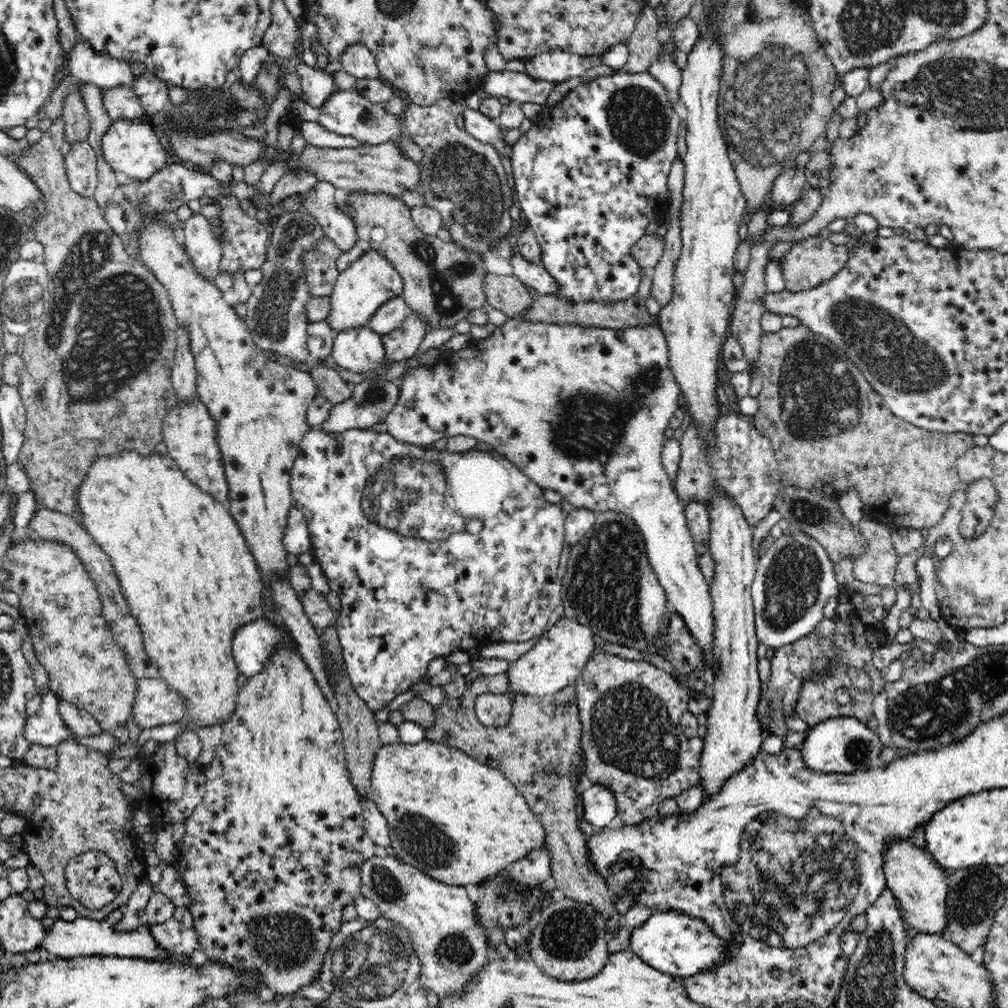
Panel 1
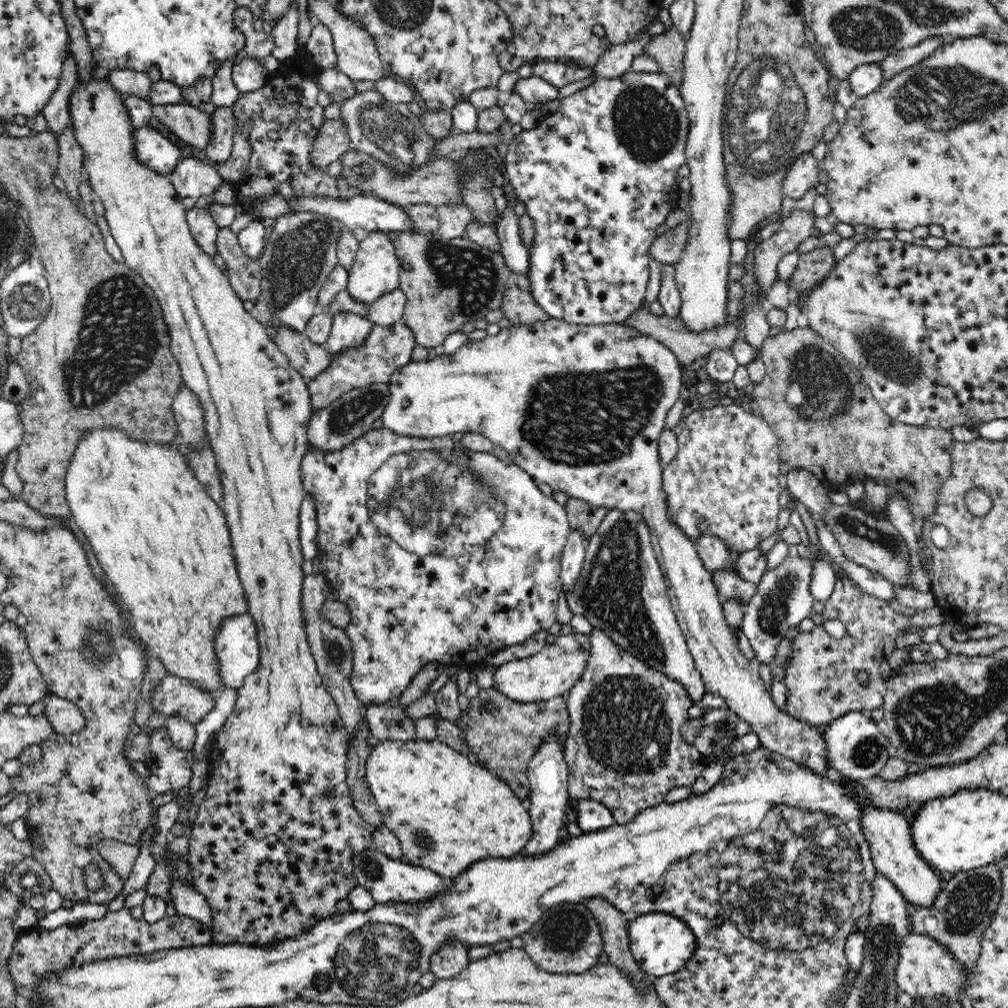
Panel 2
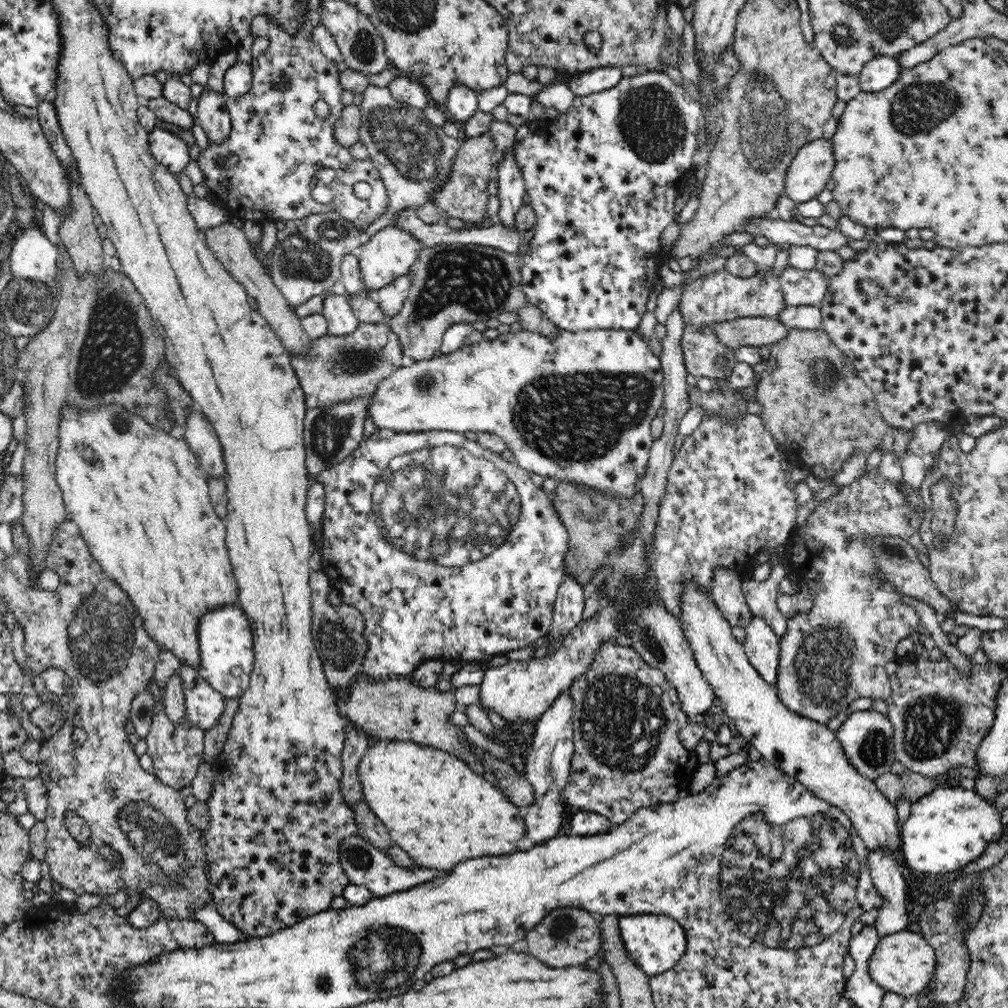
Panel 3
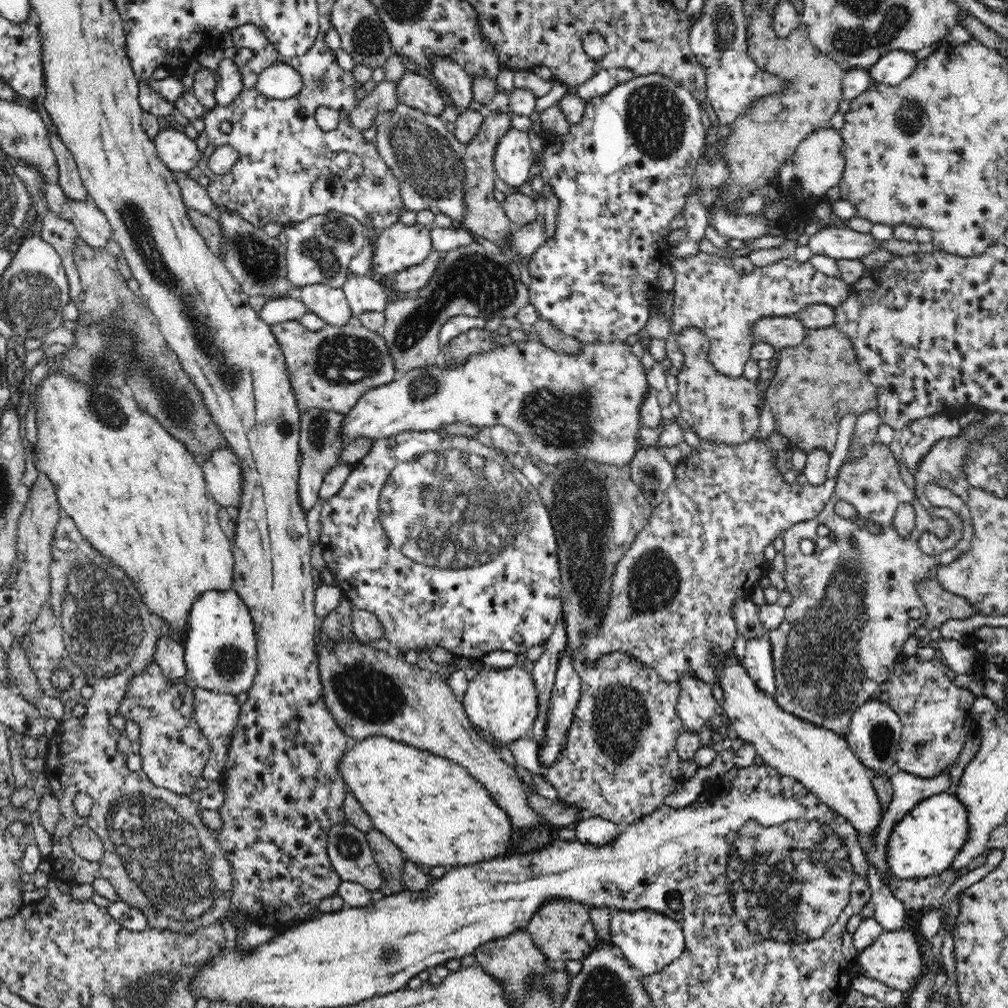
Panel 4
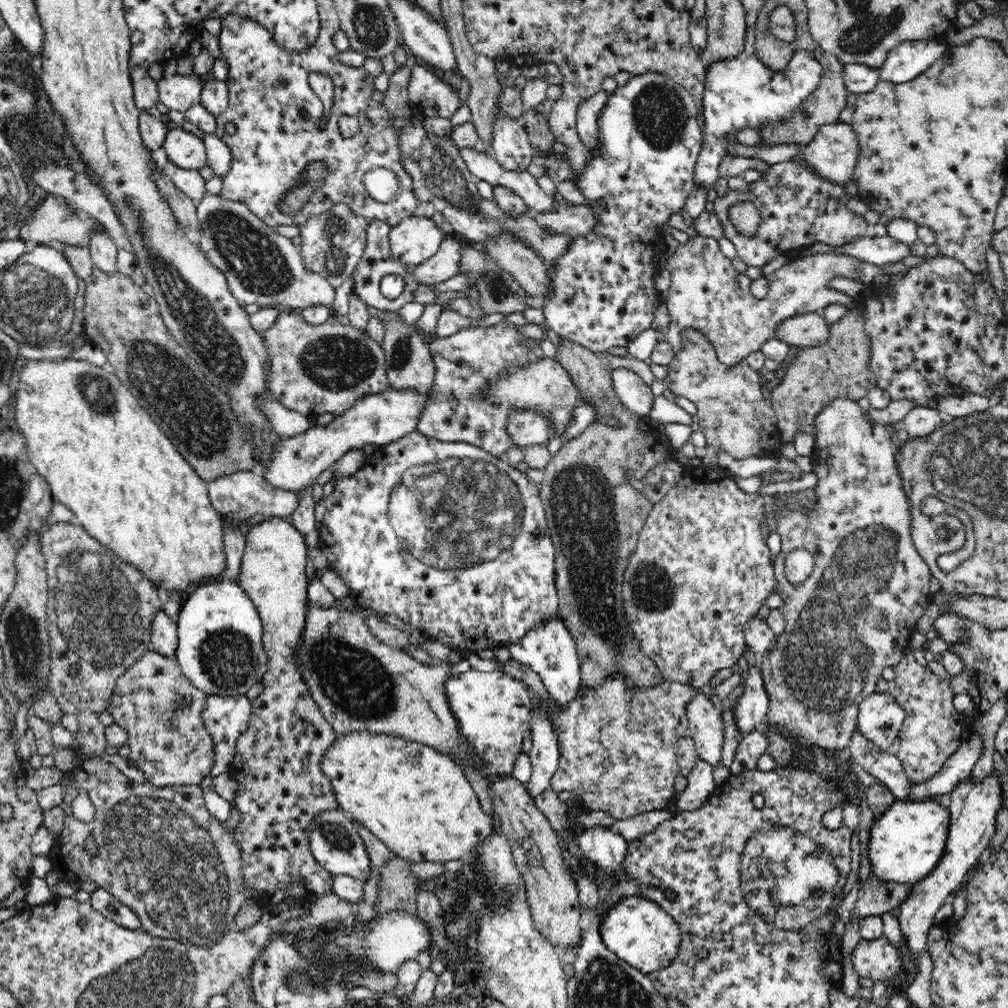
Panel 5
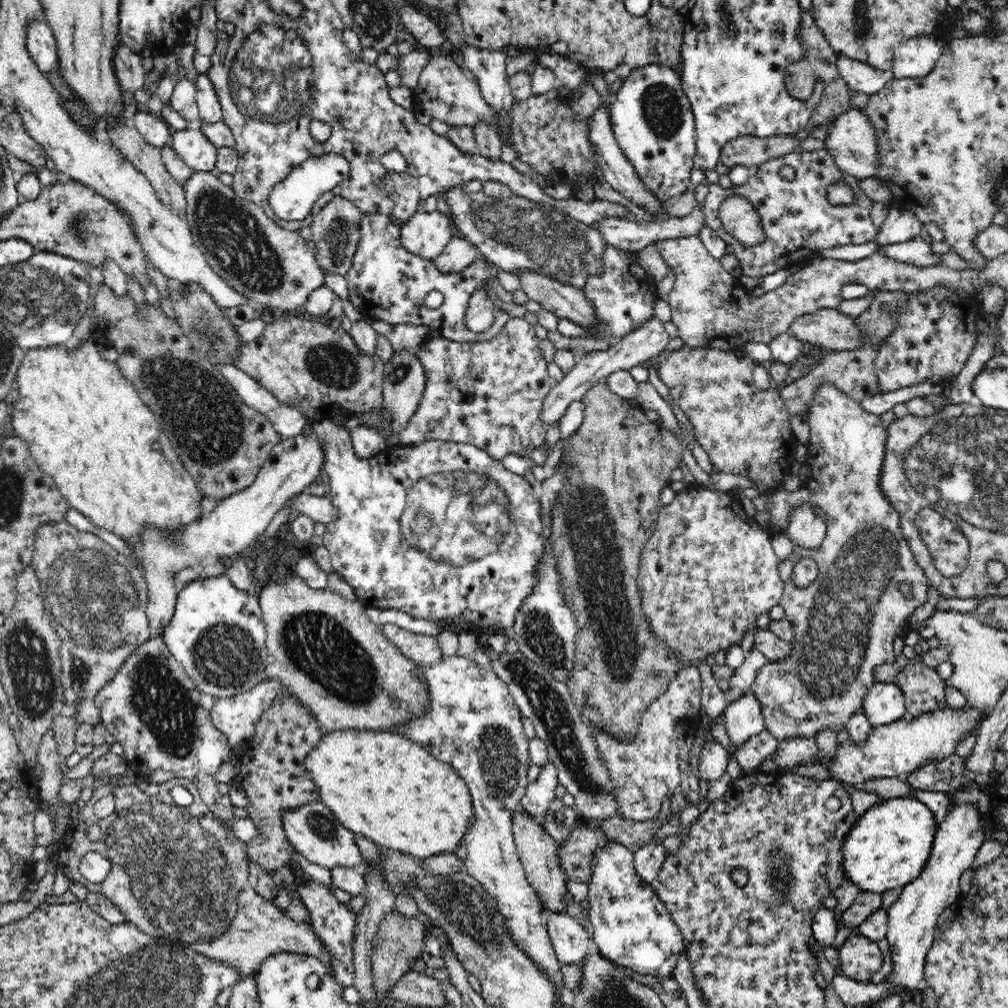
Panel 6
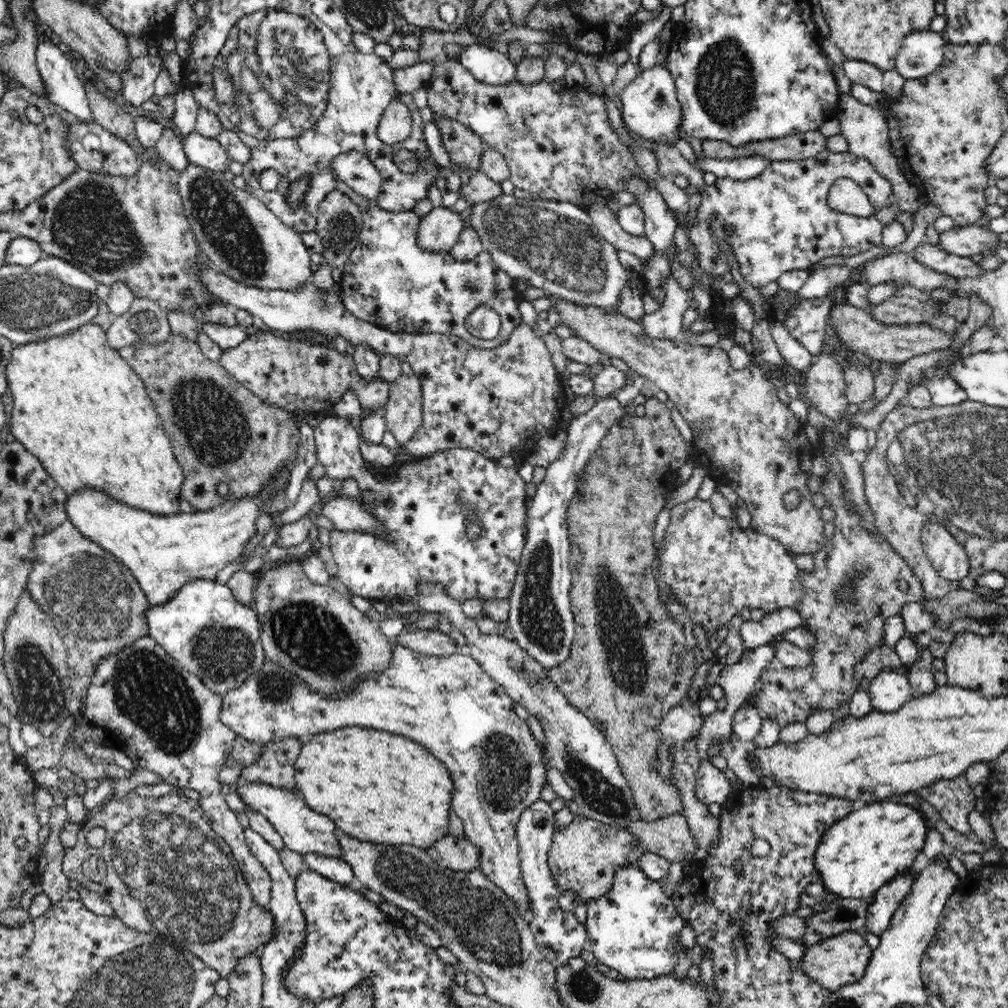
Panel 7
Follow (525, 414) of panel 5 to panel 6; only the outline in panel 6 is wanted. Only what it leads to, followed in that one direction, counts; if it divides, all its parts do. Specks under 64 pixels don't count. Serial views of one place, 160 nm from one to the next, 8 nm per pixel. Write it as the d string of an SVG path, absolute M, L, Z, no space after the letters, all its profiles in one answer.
M652 315L644 324L623 336L620 340L611 344L604 350L589 351L586 355L577 358L575 365L565 372L564 378L554 384L549 390L548 396L544 398L542 410L540 410L540 419L542 426L548 428L560 420L571 402L581 401L588 388L592 388L598 382L602 382L618 370L629 370L633 366L640 366L646 361L654 358L659 352L662 352L668 346L668 342L673 335L670 326L662 323L655 315Z

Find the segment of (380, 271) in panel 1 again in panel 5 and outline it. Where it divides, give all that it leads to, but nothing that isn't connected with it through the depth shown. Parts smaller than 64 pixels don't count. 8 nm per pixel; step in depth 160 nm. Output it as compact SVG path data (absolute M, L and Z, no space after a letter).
M415 214L391 227L389 248L394 259L413 267L434 256L446 238L433 219Z

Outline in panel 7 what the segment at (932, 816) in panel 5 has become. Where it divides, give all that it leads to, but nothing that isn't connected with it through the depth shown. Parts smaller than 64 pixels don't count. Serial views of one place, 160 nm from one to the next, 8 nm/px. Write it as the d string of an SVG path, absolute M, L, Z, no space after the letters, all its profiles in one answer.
M894 800L881 801L878 804L872 802L866 804L866 808L853 810L847 817L835 822L823 834L819 847L816 849L815 869L819 872L823 888L833 892L838 898L865 899L871 897L896 875L905 873L912 868L916 857L922 852L928 830L926 817L920 810Z

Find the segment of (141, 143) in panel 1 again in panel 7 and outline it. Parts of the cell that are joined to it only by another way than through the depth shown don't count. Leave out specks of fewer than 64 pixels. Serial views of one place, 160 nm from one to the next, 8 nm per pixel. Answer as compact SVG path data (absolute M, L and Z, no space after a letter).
M196 132L182 137L183 150L190 164L216 173L229 170L230 158L217 139L207 138Z

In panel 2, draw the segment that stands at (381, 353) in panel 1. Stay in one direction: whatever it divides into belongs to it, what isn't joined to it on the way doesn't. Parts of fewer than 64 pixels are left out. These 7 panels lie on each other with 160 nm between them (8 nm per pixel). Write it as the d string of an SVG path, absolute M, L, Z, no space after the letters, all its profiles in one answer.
M337 312L333 317L330 336L321 345L331 354L358 346L371 333L372 322L351 312Z

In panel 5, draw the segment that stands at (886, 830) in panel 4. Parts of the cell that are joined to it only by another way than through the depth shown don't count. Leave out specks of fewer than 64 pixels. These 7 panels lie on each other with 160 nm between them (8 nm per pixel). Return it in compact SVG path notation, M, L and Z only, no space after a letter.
M972 734L969 740L964 741L956 749L956 752L946 760L944 766L932 778L922 784L912 782L910 796L902 801L922 801L934 795L948 796L960 780L971 776L972 769L980 760L983 750L984 742L980 735Z

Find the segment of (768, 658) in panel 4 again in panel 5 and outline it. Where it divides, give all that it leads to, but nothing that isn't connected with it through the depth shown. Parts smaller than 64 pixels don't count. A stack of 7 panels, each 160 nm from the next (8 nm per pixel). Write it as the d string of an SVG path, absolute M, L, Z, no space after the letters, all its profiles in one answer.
M758 667L748 670L742 695L733 707L734 722L741 735L759 730L767 723L769 698Z

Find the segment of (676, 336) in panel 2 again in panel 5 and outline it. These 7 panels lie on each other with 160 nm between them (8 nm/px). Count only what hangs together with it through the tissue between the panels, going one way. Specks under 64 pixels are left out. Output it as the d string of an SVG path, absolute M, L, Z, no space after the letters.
M819 311L796 315L784 320L776 328L776 338L788 346L815 347L828 340L830 324Z

